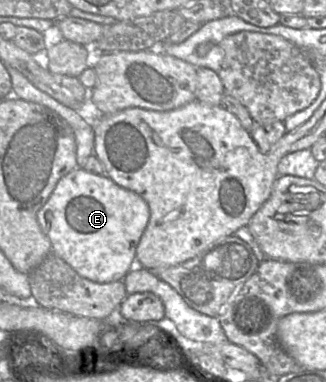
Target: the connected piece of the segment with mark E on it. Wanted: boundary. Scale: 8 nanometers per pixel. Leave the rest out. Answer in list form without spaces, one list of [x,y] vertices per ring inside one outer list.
[[[78,168],[63,177],[57,184],[44,207],[38,212],[38,223],[42,232],[49,238],[52,244],[52,252],[68,263],[81,277],[99,284],[123,281],[125,276],[133,270],[136,264],[136,252],[144,231],[150,219],[150,209],[147,202],[137,193],[124,189],[117,185],[108,176],[99,176]]]

